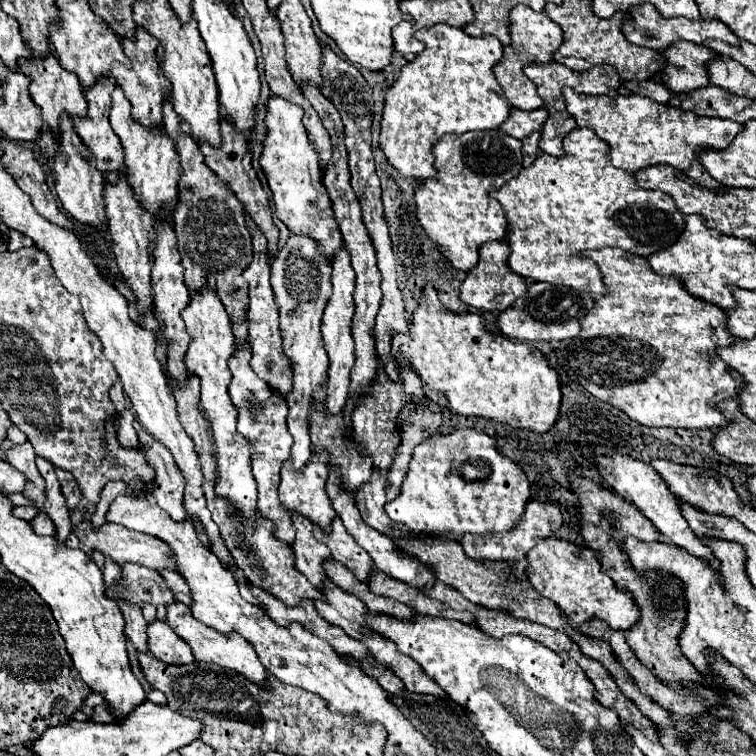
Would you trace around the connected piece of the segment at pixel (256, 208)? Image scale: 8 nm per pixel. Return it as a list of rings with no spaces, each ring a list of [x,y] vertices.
[[[227,120],[221,124],[221,138],[223,144],[221,148],[209,148],[209,144],[199,144],[201,152],[205,156],[205,164],[221,178],[227,182],[227,188],[237,196],[237,200],[245,206],[245,212],[253,218],[253,222],[259,226],[259,230],[267,236],[267,254],[269,254],[269,262],[273,262],[277,258],[277,242],[279,242],[279,228],[273,224],[271,218],[271,210],[269,210],[269,200],[267,194],[257,178],[257,172],[251,166],[251,152],[247,148],[247,140],[243,132],[237,132]]]

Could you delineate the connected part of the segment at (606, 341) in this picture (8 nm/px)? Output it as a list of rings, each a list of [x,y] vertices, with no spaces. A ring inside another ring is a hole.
[[[601,248],[601,250],[585,250],[579,252],[579,258],[589,258],[597,264],[601,276],[603,276],[603,284],[607,288],[607,294],[603,294],[601,298],[595,300],[593,308],[581,318],[581,332],[579,336],[575,336],[573,340],[563,340],[555,344],[555,358],[557,364],[553,366],[557,372],[565,372],[573,382],[579,382],[589,394],[593,394],[595,398],[611,404],[613,408],[621,410],[623,414],[627,414],[633,422],[641,424],[641,426],[667,426],[667,428],[719,428],[723,424],[723,416],[717,412],[717,402],[725,400],[725,398],[735,398],[739,386],[739,378],[735,378],[729,368],[721,362],[721,358],[717,358],[717,348],[725,346],[729,342],[733,342],[735,338],[727,334],[725,330],[725,320],[717,318],[717,312],[721,312],[717,306],[713,304],[705,304],[703,300],[697,300],[695,296],[689,296],[689,292],[683,290],[681,280],[669,280],[663,276],[657,276],[651,268],[649,262],[641,256],[633,256],[631,252],[625,252],[621,248]]]

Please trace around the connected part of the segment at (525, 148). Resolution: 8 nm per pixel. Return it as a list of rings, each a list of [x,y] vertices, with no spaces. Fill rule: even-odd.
[[[535,132],[533,134],[529,134],[525,140],[521,140],[521,152],[523,152],[523,166],[529,166],[535,158],[537,158],[537,154],[539,154],[539,148],[537,148],[537,136],[535,136]]]

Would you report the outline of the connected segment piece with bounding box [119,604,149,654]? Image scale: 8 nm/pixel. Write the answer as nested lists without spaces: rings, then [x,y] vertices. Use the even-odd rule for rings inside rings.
[[[119,604],[123,618],[125,618],[125,634],[127,638],[133,642],[133,646],[137,648],[137,652],[145,652],[149,654],[149,646],[147,646],[147,622],[141,614],[139,608],[129,608],[127,604]]]

